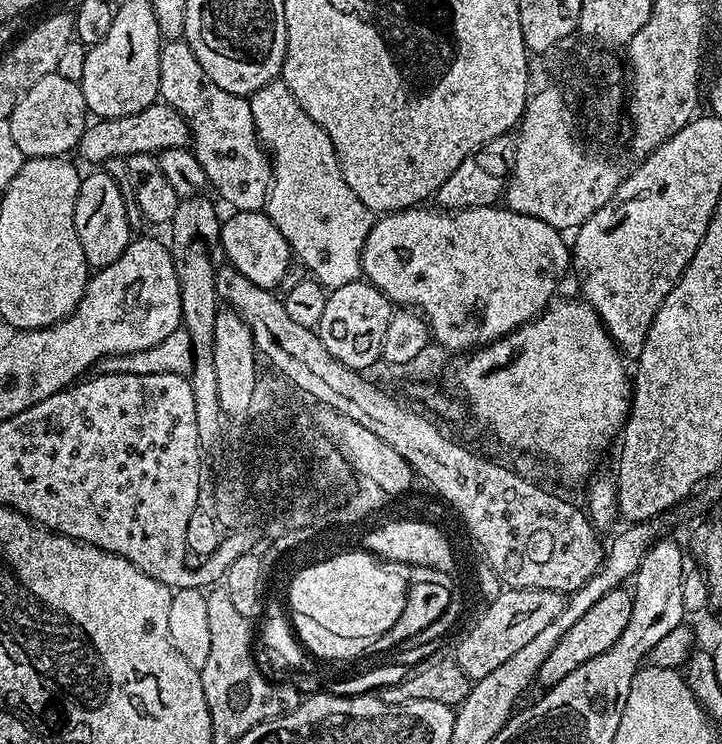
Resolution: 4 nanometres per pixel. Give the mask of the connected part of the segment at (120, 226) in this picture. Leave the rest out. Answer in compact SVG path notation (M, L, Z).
M104 170L93 172L96 172L93 176L85 175L81 179L74 210L74 226L78 230L78 242L82 242L82 254L86 254L89 269L99 270L122 258L126 246L133 239L134 229L128 225L126 218L130 204L125 189L123 192L116 185L115 178L107 176Z

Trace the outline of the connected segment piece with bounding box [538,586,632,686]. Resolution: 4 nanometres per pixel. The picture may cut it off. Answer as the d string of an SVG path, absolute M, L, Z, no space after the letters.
M624 586L610 590L602 602L594 602L594 606L590 606L590 610L586 610L586 614L582 614L582 618L578 618L578 622L574 622L574 626L570 626L562 638L558 638L558 646L546 654L546 662L542 662L538 673L539 683L551 686L562 682L570 670L578 670L582 662L590 662L590 658L598 658L598 654L610 650L610 646L622 638L622 630L626 630L626 622L630 622L631 609L632 593Z

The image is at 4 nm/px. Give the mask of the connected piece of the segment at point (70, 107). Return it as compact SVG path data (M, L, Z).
M56 72L46 74L46 78L38 78L38 82L22 94L7 119L14 142L26 158L67 157L68 151L79 145L89 120L90 113L79 83L62 78Z

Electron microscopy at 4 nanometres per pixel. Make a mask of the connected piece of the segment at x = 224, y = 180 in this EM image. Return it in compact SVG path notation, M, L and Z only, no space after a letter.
M183 38L168 40L160 49L159 99L174 106L188 120L192 132L190 147L202 170L206 170L211 191L216 191L229 204L229 209L261 211L272 191L272 161L256 133L254 114L250 114L245 97L230 94L210 82L210 74L202 70L202 62L198 62L194 50Z

